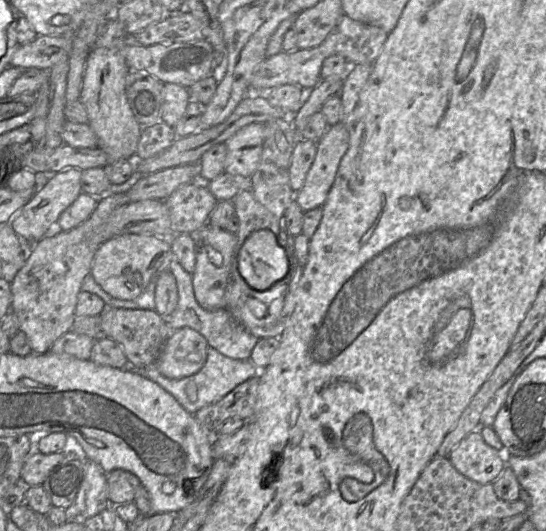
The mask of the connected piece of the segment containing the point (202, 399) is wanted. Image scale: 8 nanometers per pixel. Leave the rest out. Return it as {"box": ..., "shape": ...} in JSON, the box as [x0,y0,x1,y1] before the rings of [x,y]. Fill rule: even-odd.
{"box":[122,345,260,415],"shape":[[[209,345],[207,348],[207,358],[203,367],[197,373],[183,377],[181,379],[170,379],[163,376],[157,370],[155,365],[150,365],[143,368],[135,368],[130,364],[127,364],[127,366],[122,369],[132,370],[137,372],[139,375],[154,381],[167,392],[169,392],[186,411],[193,415],[200,409],[216,403],[229,392],[231,392],[237,385],[252,377],[258,376],[260,372],[260,370],[249,359],[238,360],[229,358]],[[190,381],[195,381],[198,386],[198,397],[195,402],[192,402],[188,399],[185,391],[185,387]]]}

